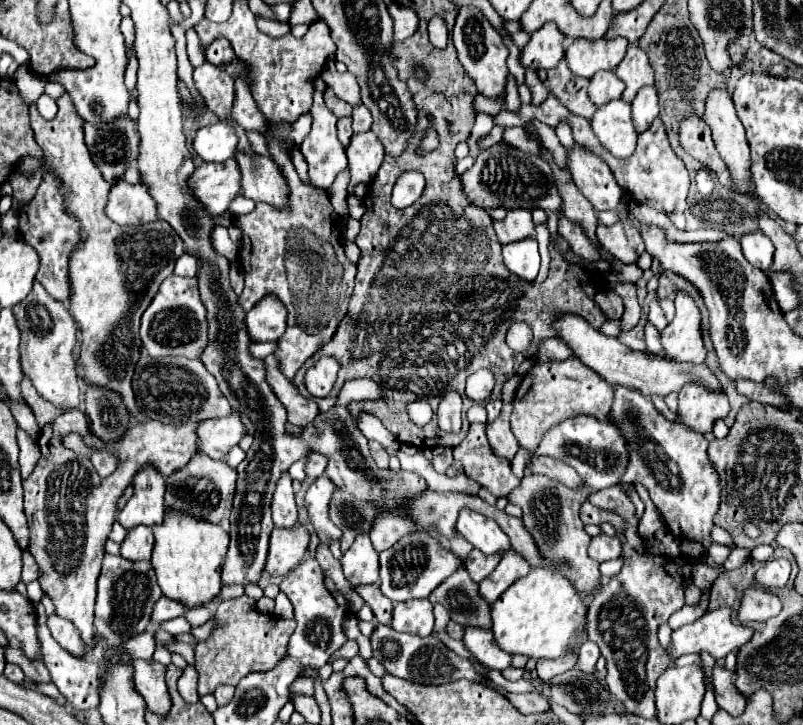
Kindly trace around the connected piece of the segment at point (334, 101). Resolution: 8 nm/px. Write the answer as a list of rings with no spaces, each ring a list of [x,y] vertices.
[[[326,88],[326,92],[324,92],[324,102],[326,102],[328,110],[330,110],[336,118],[350,116],[350,112],[352,112],[352,106],[350,106],[350,104],[346,104],[346,102],[342,102],[340,98],[336,98],[336,96],[334,96],[334,92],[332,92],[330,88]]]

